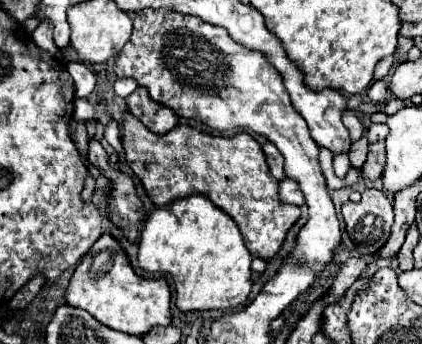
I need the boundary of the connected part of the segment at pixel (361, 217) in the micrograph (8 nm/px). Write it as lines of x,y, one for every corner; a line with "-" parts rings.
365,189
359,203
343,203
341,215
361,255
373,255
387,243
393,225
393,205
383,191

